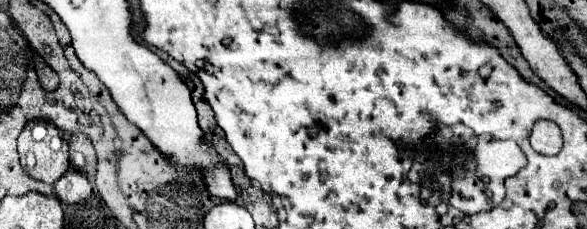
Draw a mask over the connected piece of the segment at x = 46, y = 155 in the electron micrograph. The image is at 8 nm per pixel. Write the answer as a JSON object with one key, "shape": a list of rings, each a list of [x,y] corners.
{"shape":[[[32,120],[18,136],[20,164],[28,176],[54,184],[70,168],[68,140],[50,122]]]}

